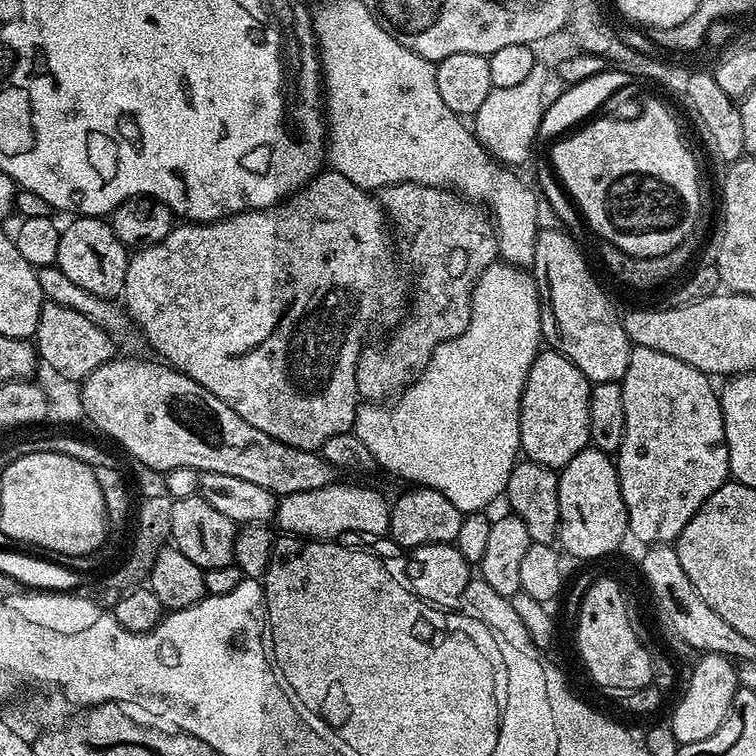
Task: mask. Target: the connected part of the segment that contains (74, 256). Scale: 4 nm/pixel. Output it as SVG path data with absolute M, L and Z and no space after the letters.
M77 216L69 221L68 225L63 225L60 233L55 267L60 268L62 274L66 274L66 278L70 278L70 282L74 282L74 286L82 286L82 290L88 290L90 294L105 298L119 297L124 291L126 282L126 270L130 259L129 249L116 237L111 223L107 219L98 216Z

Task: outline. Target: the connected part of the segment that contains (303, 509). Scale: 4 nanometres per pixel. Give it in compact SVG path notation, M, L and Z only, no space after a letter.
M333 482L318 490L302 490L298 494L279 497L274 520L280 523L281 533L313 540L344 538L347 532L383 537L390 526L391 513L389 497L382 493Z

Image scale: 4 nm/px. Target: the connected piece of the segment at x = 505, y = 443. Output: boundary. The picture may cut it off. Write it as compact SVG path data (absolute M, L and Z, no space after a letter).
M507 262L491 264L485 272L476 280L472 291L472 313L466 330L458 338L442 342L432 352L430 362L423 372L385 406L380 402L364 402L357 407L356 423L354 431L358 438L362 438L363 444L374 454L377 465L385 468L392 476L400 480L412 480L419 487L438 490L458 506L458 510L465 514L469 512L484 512L508 491L508 479L512 473L512 467L518 462L521 455L520 447L520 395L524 392L524 383L530 374L530 366L534 362L537 352L541 351L542 337L540 334L540 293L536 290L536 281L527 271L521 270Z

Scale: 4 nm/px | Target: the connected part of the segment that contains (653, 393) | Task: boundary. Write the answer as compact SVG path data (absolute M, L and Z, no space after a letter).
M632 349L630 366L626 366L626 374L619 381L622 406L626 410L626 434L614 459L628 515L628 530L631 539L636 539L640 546L672 544L679 540L682 530L686 530L686 522L694 518L702 502L706 502L714 490L729 483L726 430L720 397L711 383L708 373L686 366L686 362L678 362L678 358L670 358L670 354L662 354L662 350Z

